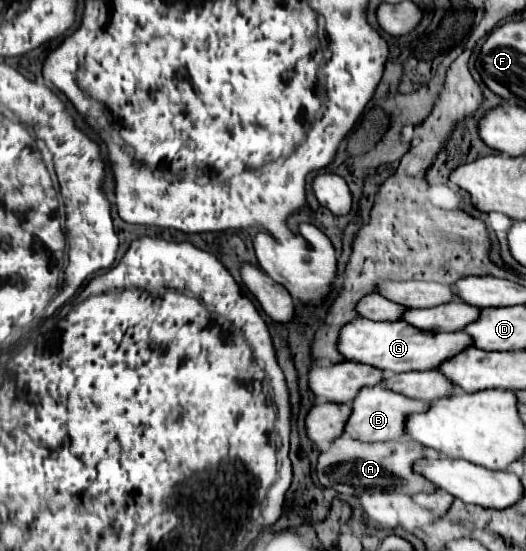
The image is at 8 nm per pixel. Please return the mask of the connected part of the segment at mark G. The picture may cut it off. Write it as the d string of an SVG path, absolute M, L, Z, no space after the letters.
M359 317L347 323L341 329L341 337L339 337L339 351L345 355L345 359L349 361L355 359L359 363L367 363L391 373L431 371L439 367L443 361L455 357L455 353L463 353L471 345L473 345L473 339L465 331L431 333L431 331L413 329L413 325L405 321L391 323L391 321L371 321L365 317Z

